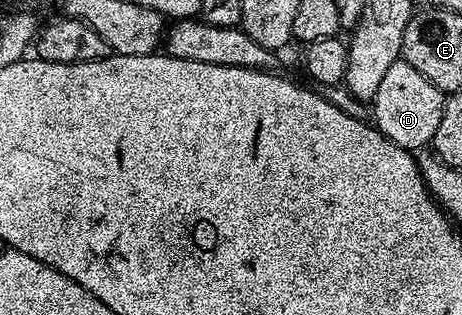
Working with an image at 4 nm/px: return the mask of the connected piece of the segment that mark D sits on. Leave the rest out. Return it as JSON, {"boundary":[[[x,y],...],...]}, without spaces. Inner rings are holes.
{"boundary":[[[399,60],[392,64],[392,68],[388,68],[384,80],[380,80],[380,88],[376,88],[376,96],[372,99],[372,122],[385,138],[392,140],[392,144],[418,152],[433,143],[436,128],[440,128],[440,116],[445,103],[443,91],[438,90],[436,84],[420,76],[420,72],[412,68],[412,64]]]}

